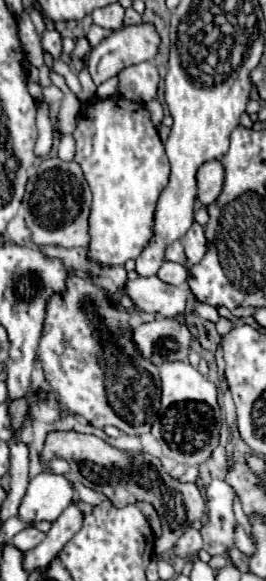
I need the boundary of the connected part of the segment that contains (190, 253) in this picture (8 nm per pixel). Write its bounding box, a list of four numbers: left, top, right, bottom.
[181,223,207,265]

